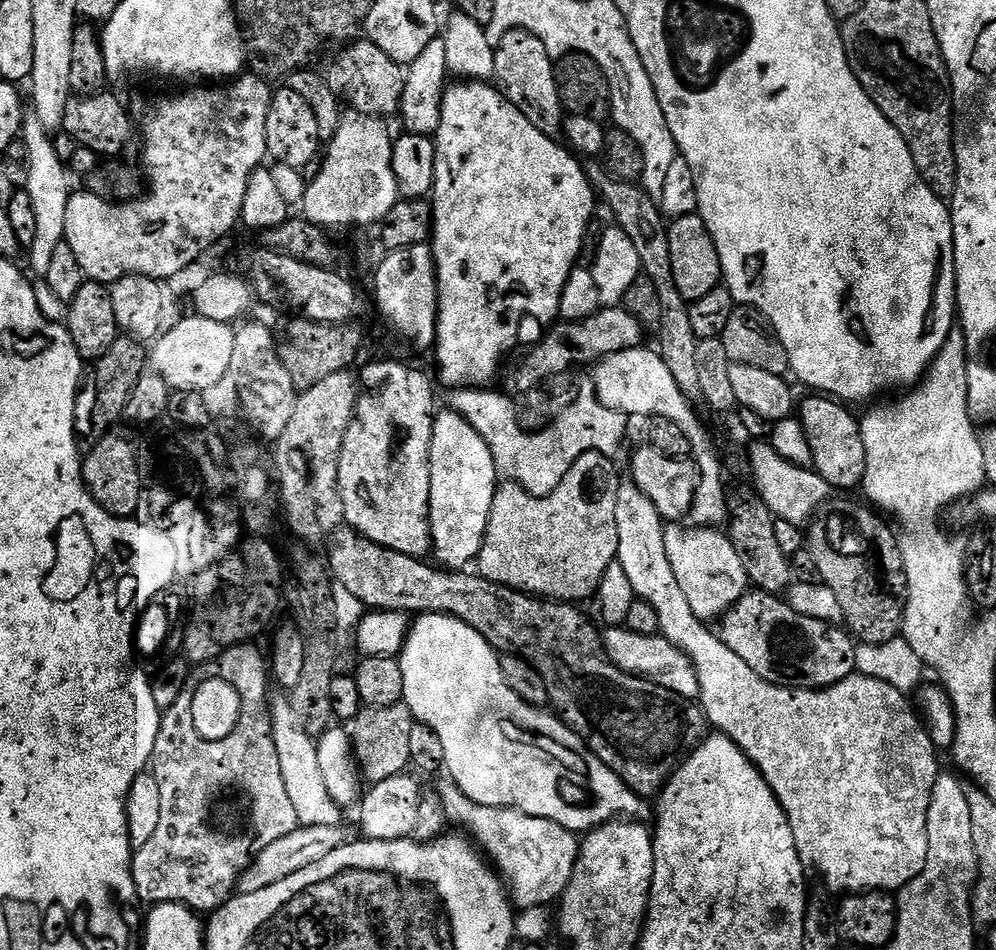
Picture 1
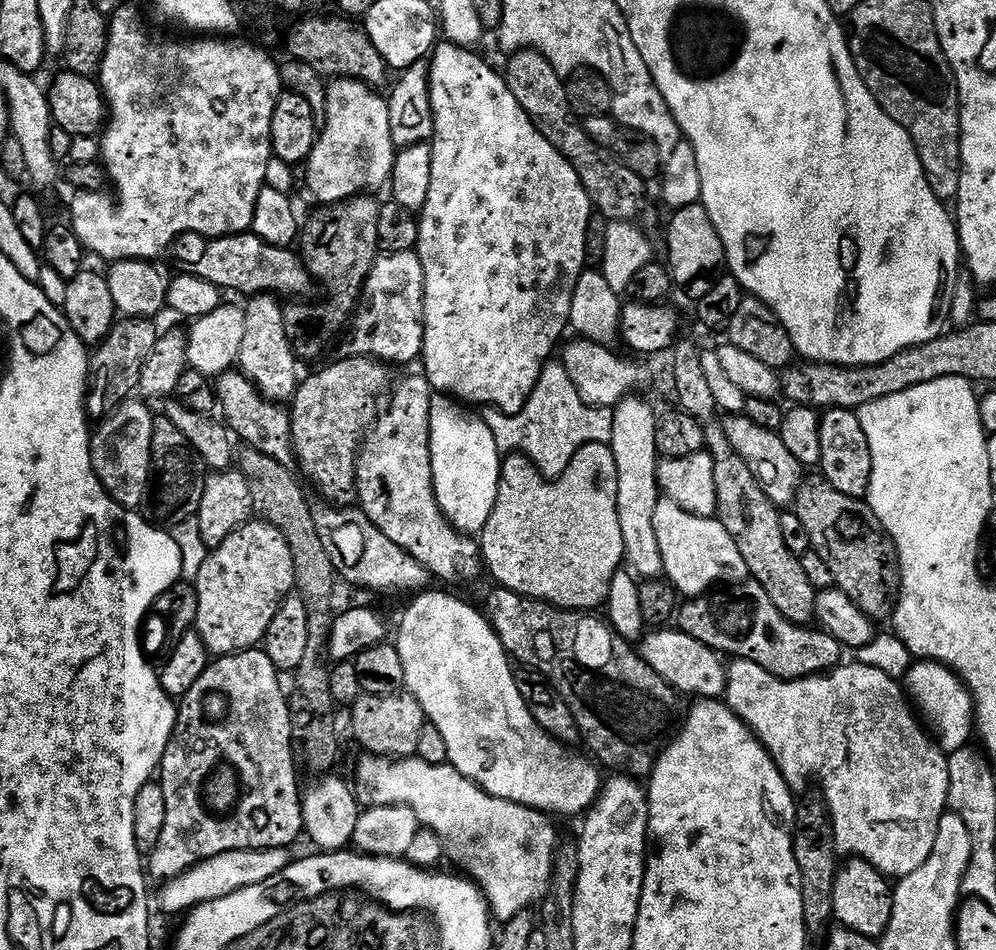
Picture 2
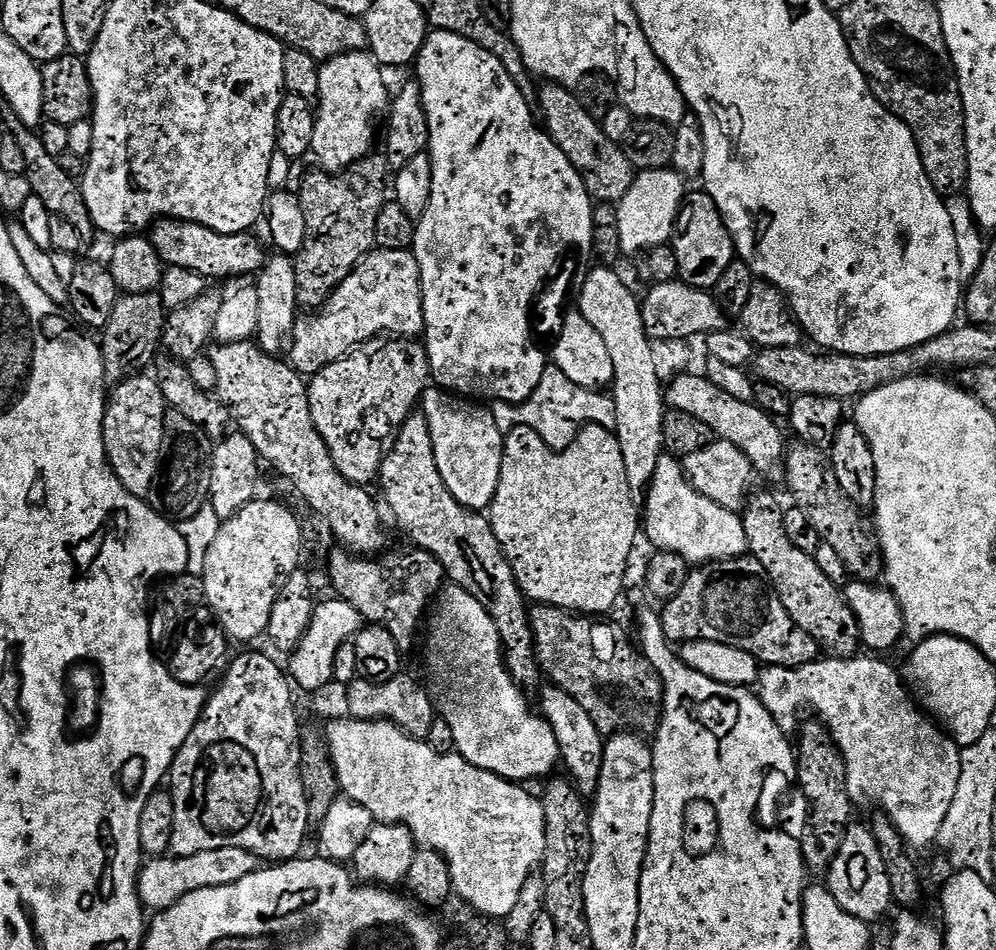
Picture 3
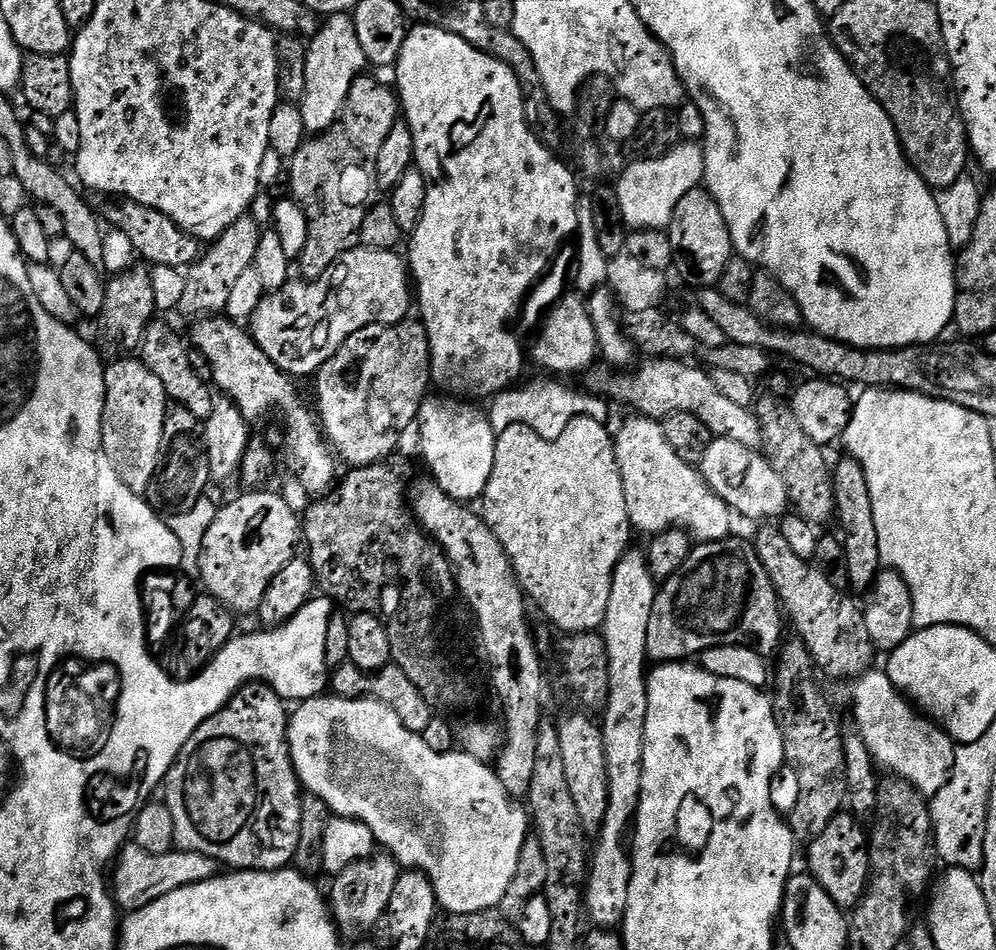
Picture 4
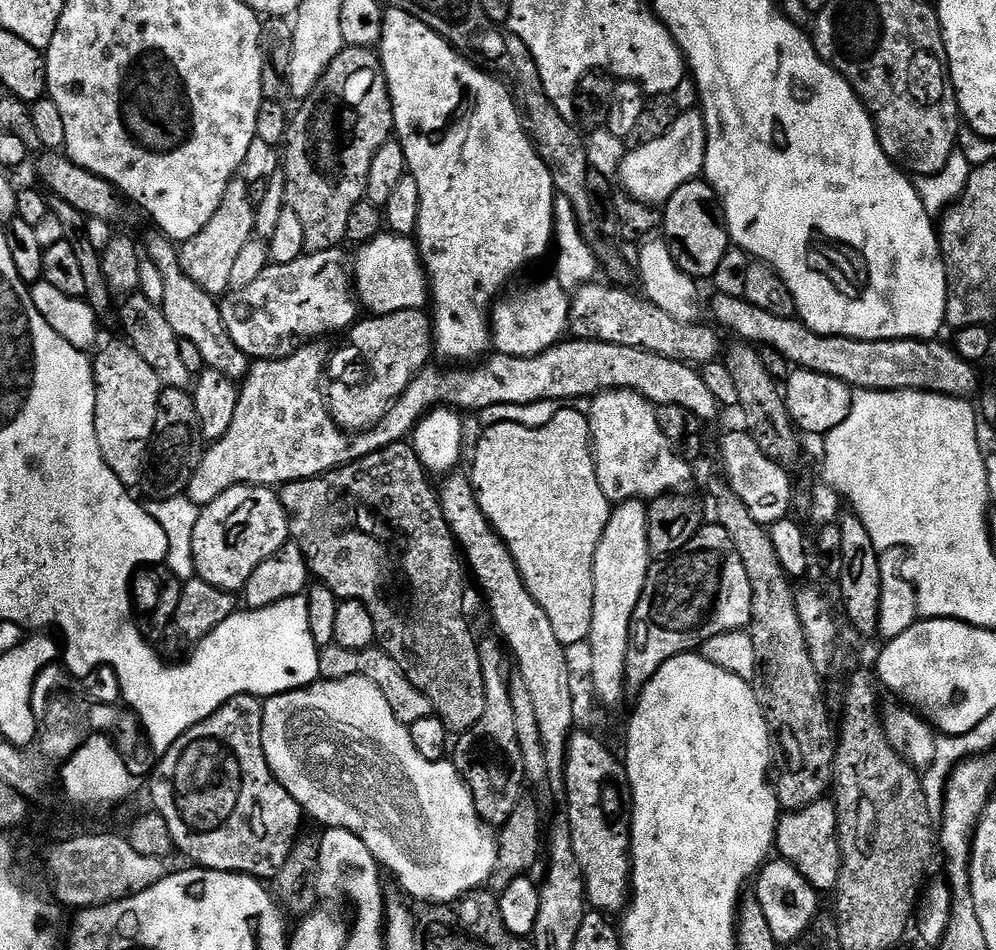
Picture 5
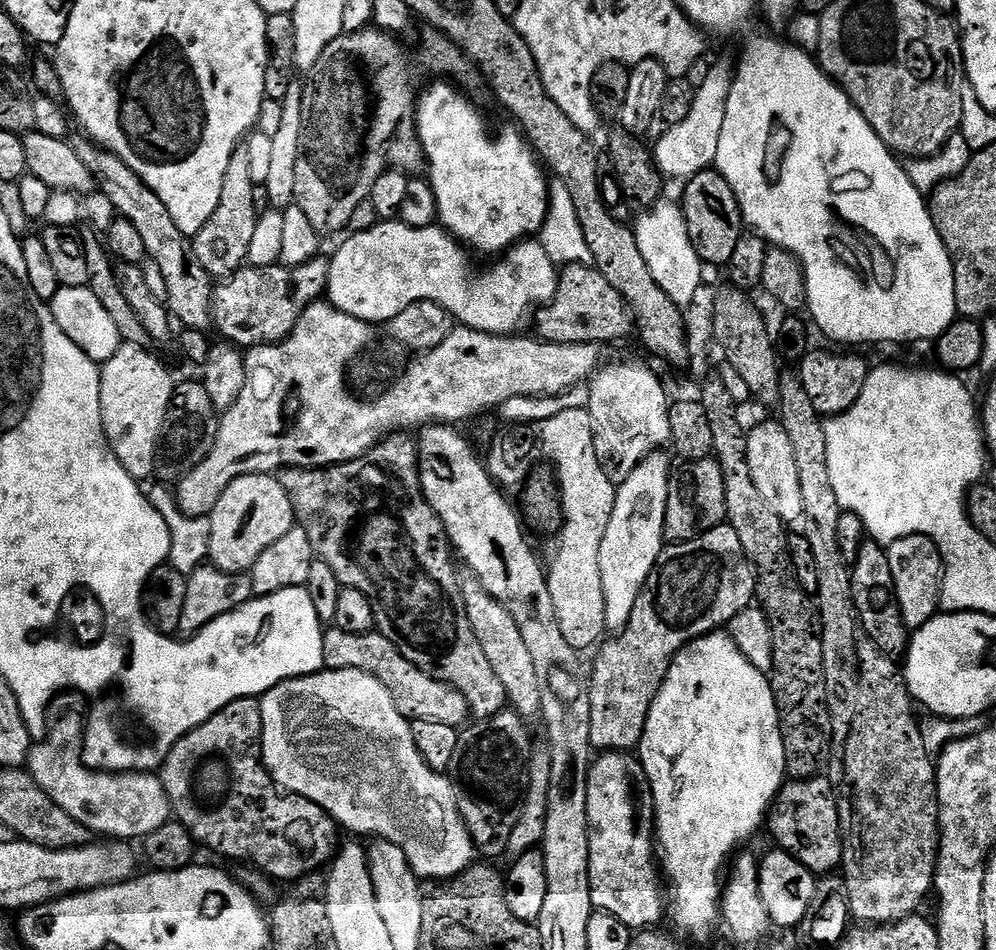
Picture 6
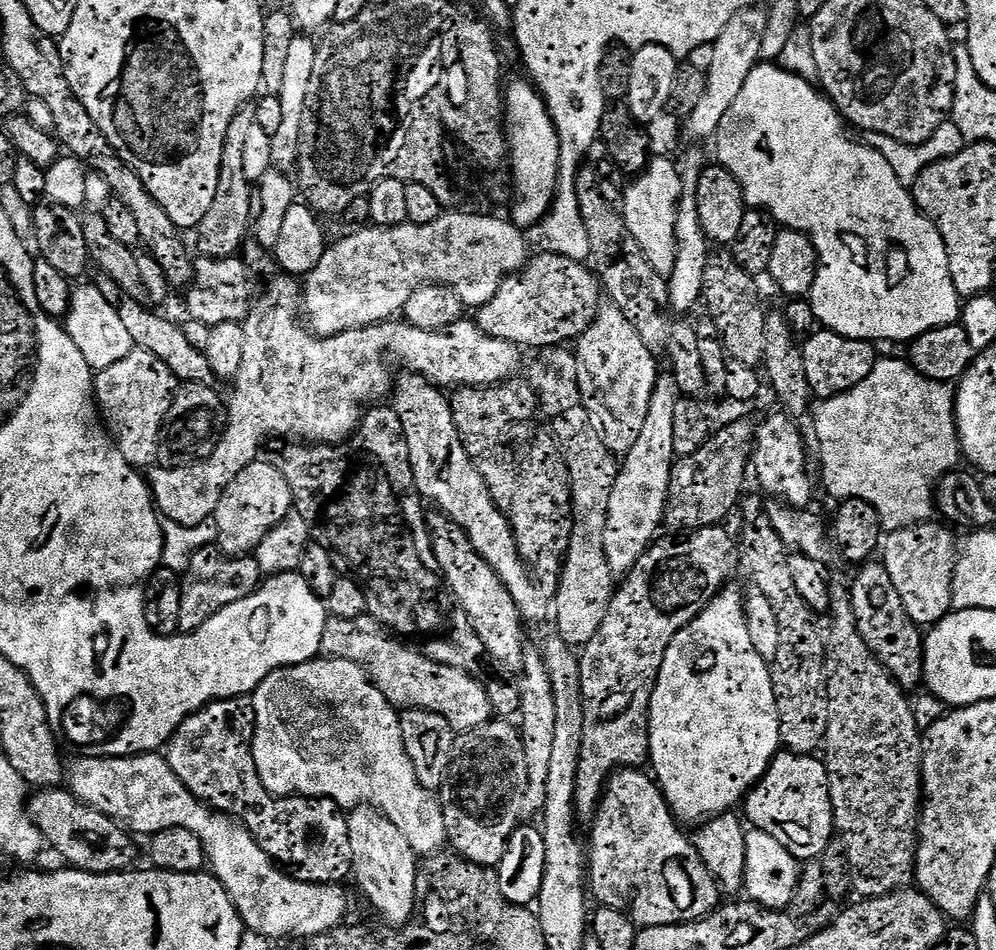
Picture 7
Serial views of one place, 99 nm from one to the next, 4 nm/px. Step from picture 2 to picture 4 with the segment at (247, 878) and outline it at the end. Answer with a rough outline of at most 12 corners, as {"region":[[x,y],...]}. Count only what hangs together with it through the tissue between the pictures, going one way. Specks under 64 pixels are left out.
{"region":[[121,848],[110,887],[125,913],[206,882],[218,862],[179,850]]}

